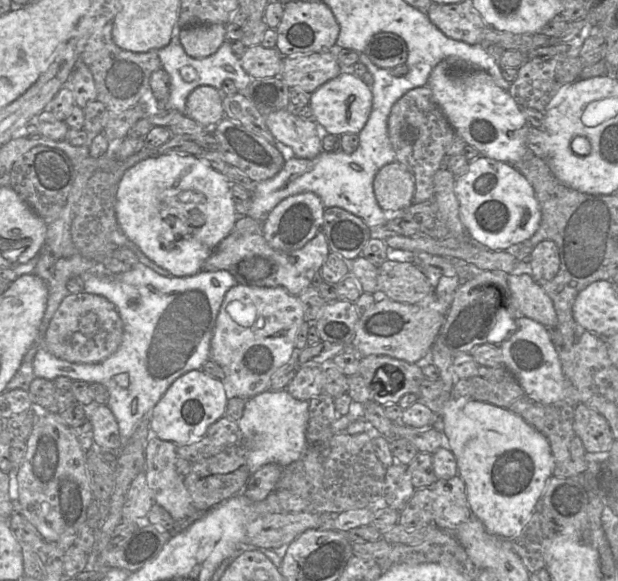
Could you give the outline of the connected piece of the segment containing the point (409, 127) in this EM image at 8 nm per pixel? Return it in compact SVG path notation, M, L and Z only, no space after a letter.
M428 85L408 91L393 105L388 118L388 133L396 161L405 165L415 178L413 203L433 198L434 176L443 167L446 150L457 135Z

